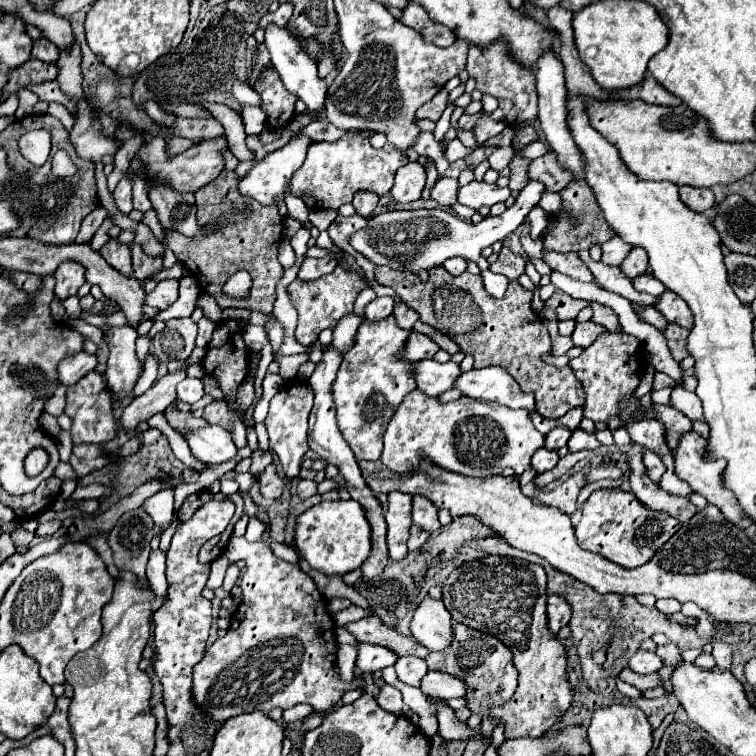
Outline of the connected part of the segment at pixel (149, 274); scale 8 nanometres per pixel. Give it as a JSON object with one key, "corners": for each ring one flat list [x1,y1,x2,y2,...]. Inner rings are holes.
{"corners":[[139,244,131,246,131,254,133,254,133,276,143,282,147,278,153,278,161,268,163,268,163,260,161,258,151,258,147,256]]}

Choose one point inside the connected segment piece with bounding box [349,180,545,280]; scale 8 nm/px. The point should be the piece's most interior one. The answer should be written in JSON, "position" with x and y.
{"position":[414,240]}

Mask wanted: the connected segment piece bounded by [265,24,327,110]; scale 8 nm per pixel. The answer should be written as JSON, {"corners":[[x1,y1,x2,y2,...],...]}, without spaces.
{"corners":[[275,24,267,26,265,30,265,46,271,52,271,64,279,72,283,86,291,90,297,98,301,98,309,110,321,110,325,104,325,94,327,94,327,84,317,76,317,64,315,60,309,58,305,48,299,44,297,38,293,38,285,28,279,28]]}

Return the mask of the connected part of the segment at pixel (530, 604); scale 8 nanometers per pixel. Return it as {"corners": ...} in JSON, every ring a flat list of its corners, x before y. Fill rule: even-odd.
{"corners":[[483,556,455,568,443,582,443,604,451,612,453,620,499,638,513,652,513,662,519,672,519,686,511,700,507,700,501,708,491,710,493,724,499,726,503,722,505,738,543,736,555,722,559,722,563,712,573,702,573,688,567,678,567,650,547,626,545,580,545,570,539,564,523,562,509,556]]}

